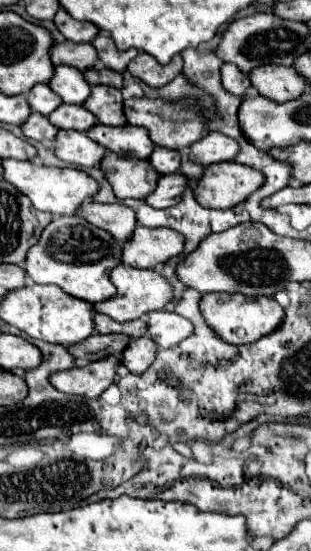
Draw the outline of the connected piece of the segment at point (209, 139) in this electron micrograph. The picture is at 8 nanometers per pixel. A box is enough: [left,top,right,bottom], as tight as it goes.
[190,132,240,164]

